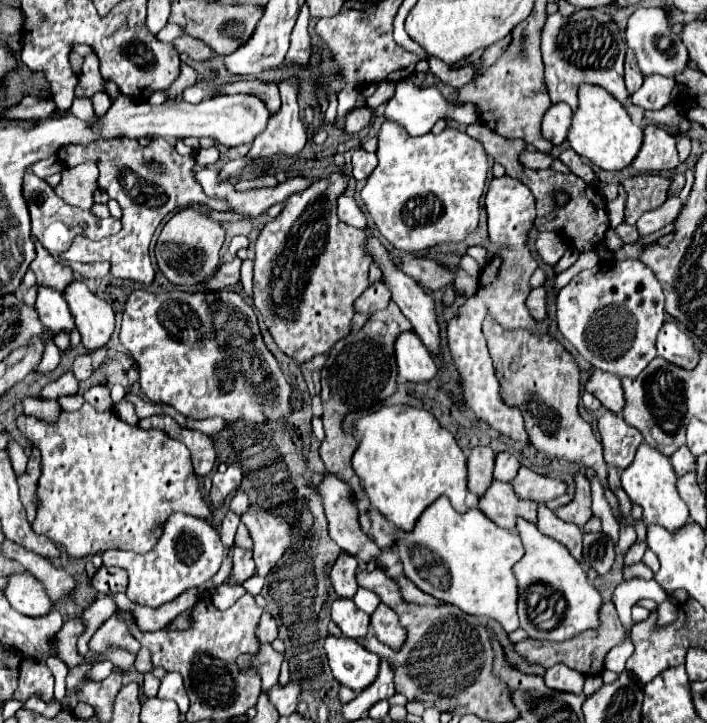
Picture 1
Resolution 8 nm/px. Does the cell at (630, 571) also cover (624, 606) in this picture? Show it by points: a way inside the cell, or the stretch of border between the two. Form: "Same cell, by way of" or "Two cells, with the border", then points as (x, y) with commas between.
Two cells, with the border (624, 579), (654, 579)

